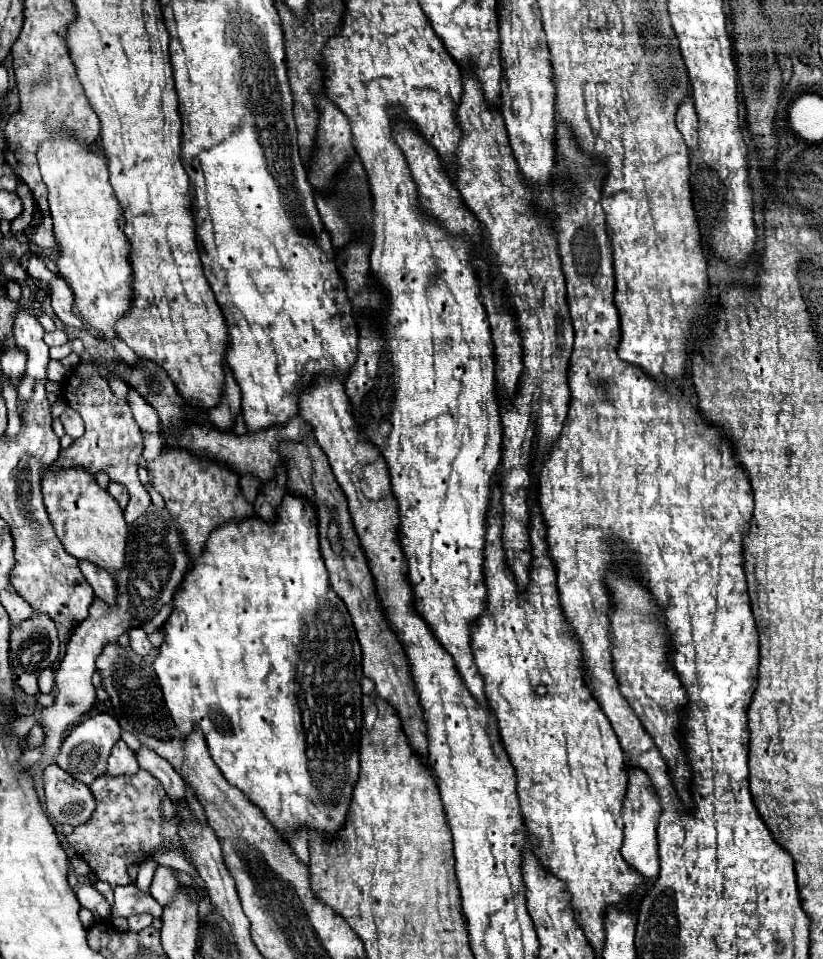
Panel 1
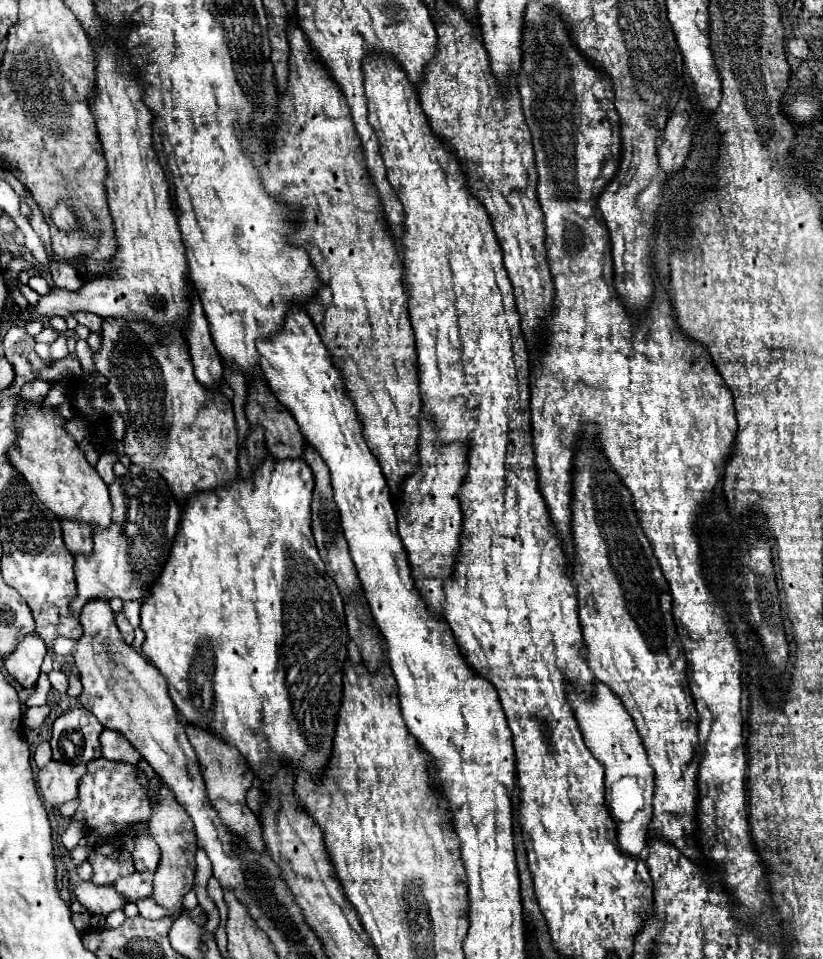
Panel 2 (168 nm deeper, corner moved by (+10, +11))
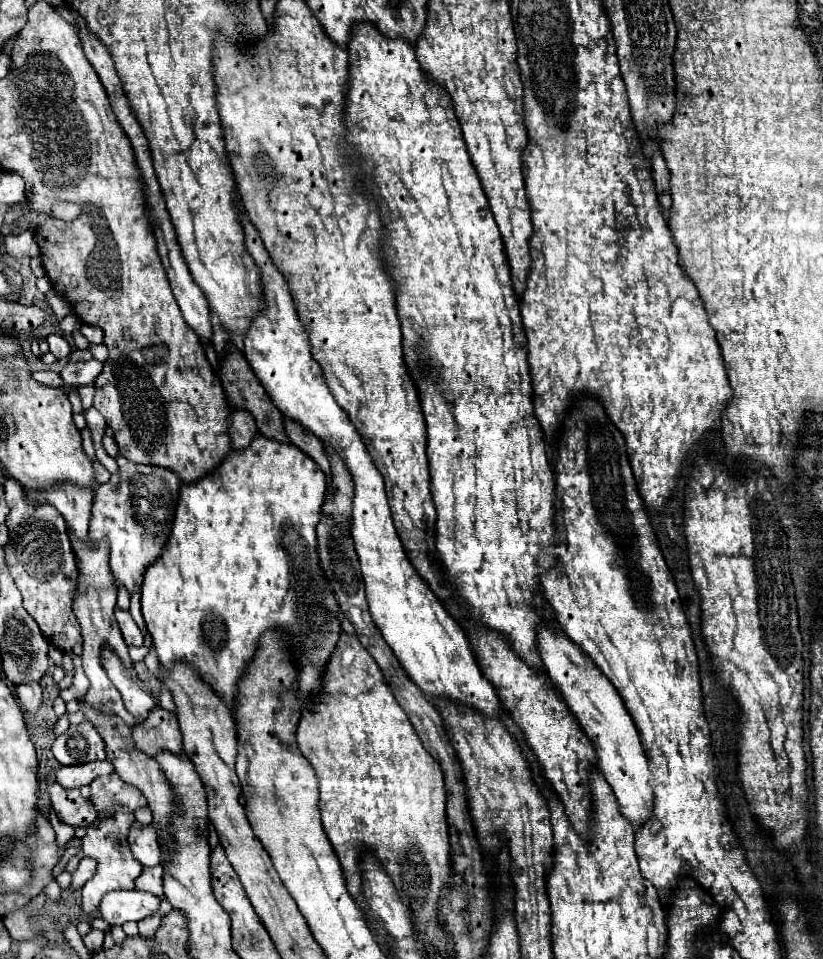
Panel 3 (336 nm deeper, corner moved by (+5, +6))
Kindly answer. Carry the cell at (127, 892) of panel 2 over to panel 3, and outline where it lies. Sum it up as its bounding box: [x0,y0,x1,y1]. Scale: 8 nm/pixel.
[135,866,163,896]

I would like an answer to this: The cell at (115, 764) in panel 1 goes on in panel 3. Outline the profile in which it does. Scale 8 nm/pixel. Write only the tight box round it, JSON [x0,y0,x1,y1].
[133,708,183,756]

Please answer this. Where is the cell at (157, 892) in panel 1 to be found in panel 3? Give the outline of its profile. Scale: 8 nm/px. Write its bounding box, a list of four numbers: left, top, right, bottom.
[129,822,161,866]

